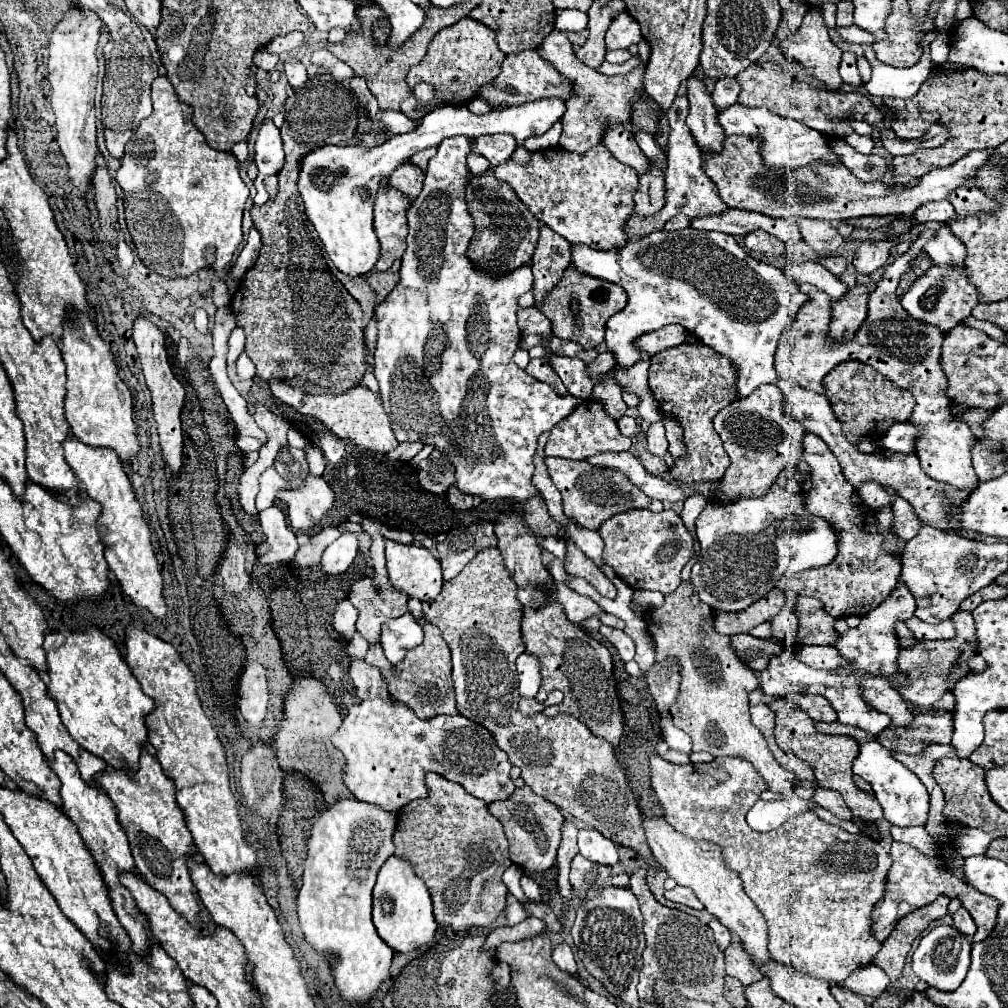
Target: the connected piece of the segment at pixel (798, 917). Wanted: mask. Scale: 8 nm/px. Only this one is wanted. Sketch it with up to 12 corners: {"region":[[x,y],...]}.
{"region":[[742,758],[650,776],[720,846],[774,960],[842,982],[882,944],[890,854],[816,814],[762,834]]}

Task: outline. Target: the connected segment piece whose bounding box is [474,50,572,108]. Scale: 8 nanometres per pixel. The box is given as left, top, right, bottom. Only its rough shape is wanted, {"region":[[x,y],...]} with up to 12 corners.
{"region":[[536,50],[508,54],[478,90],[492,108],[568,100],[572,86]]}

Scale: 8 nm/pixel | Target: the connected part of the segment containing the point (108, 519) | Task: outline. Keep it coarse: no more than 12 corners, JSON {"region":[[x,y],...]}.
{"region":[[74,436],[62,446],[102,506],[104,558],[122,590],[166,614],[150,528],[118,456]]}

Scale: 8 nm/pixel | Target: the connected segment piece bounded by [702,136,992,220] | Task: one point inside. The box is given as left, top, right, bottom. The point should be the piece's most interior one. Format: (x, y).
(823, 192)

